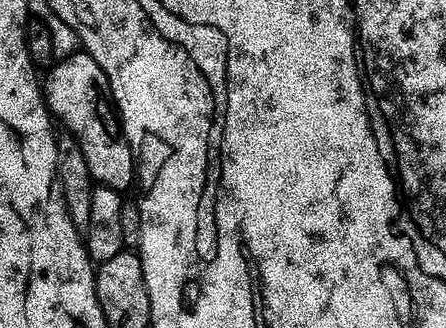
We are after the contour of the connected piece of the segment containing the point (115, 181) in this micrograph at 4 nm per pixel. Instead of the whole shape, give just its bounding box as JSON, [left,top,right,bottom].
[42,53,138,193]

